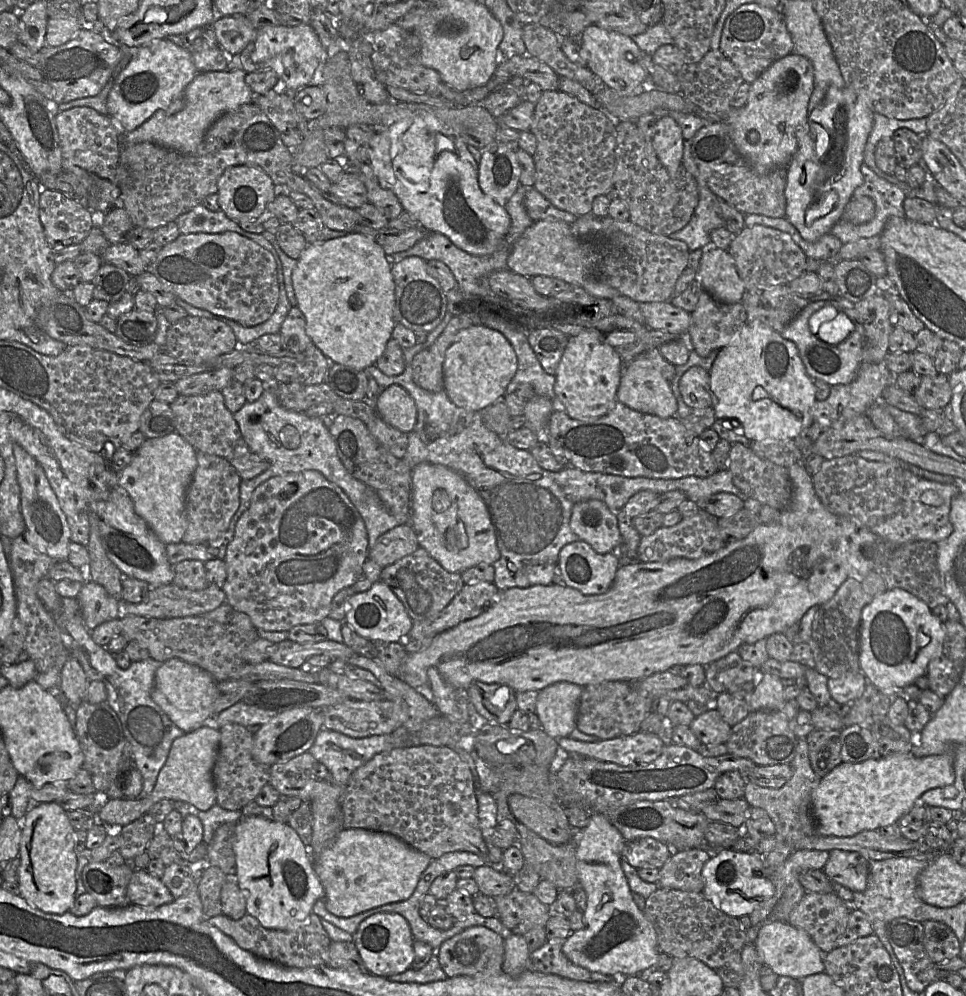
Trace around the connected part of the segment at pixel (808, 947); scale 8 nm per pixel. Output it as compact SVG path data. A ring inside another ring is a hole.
M770 920L763 923L757 935L755 947L763 965L772 969L778 976L802 980L807 976L825 971L825 954L806 932L785 921Z

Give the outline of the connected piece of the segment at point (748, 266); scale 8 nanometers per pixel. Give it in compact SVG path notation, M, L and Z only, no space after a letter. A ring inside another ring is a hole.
M763 225L745 227L733 237L727 251L735 261L738 275L746 291L788 285L806 271L805 253L788 233L775 228Z

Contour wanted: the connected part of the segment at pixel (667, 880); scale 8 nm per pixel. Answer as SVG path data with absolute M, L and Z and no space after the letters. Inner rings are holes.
M692 848L673 851L659 871L658 888L675 889L681 891L703 892L702 870L712 857L712 852L706 848Z

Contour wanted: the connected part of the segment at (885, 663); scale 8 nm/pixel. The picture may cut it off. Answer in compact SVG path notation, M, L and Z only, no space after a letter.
M887 589L867 604L861 613L860 669L868 681L884 693L900 692L918 677L924 676L929 662L942 650L945 637L943 622L931 609L910 592L901 589Z

